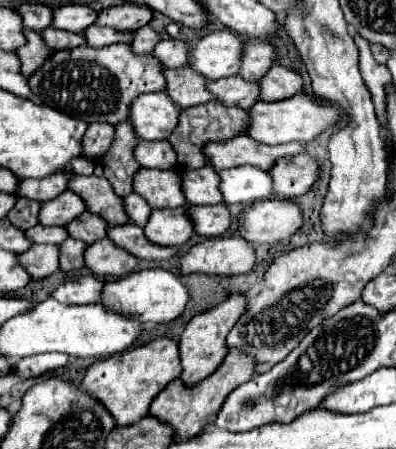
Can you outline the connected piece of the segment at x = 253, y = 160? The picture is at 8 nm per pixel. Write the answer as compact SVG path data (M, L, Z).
M236 136L226 142L212 142L204 146L204 154L208 156L210 164L220 170L236 168L236 166L256 166L256 168L272 168L274 162L282 156L294 156L306 152L302 144L280 144L280 146L268 146L262 142L252 140L250 136Z

